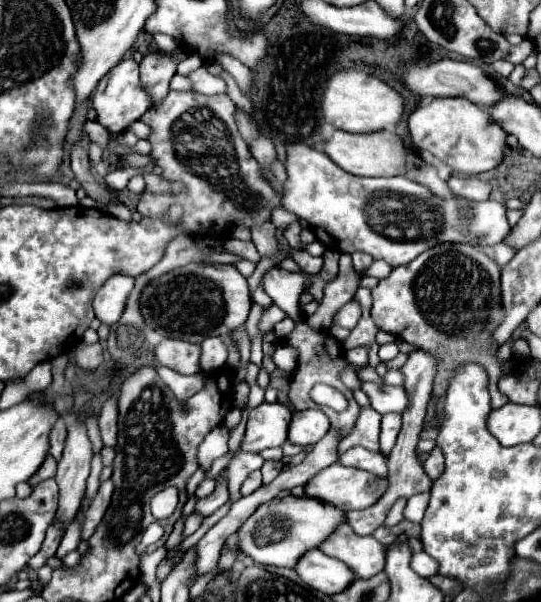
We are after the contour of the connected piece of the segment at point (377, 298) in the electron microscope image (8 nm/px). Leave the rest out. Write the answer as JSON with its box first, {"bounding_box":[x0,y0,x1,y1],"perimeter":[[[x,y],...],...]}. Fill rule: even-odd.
{"bounding_box":[371,244,509,408],"perimeter":[[[437,244],[413,262],[397,266],[387,278],[373,288],[371,318],[379,330],[415,344],[421,350],[435,350],[441,356],[433,392],[443,396],[451,378],[449,368],[461,364],[481,364],[489,374],[491,408],[501,408],[509,400],[497,390],[497,380],[503,376],[501,362],[493,356],[497,348],[489,346],[489,334],[503,318],[499,264],[487,254],[481,254],[473,244]]]}

